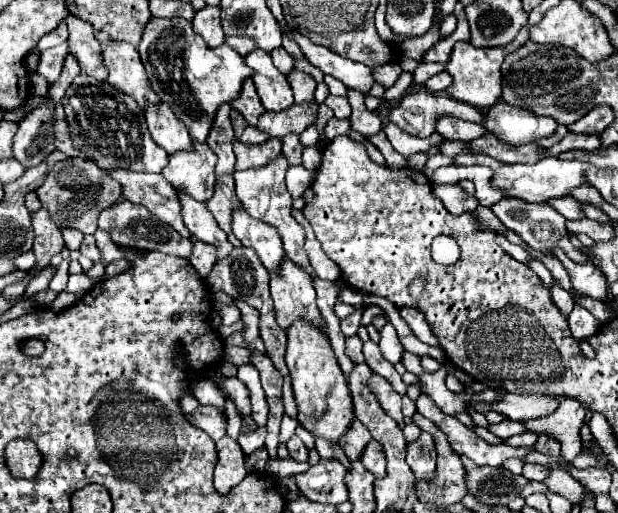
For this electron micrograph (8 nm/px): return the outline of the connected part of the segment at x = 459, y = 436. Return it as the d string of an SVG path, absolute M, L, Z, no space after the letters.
M419 394L417 398L417 412L425 418L429 418L431 422L435 422L449 438L449 444L453 446L453 450L459 456L467 456L469 460L473 460L475 464L487 464L487 466L501 466L507 458L519 458L525 460L529 452L533 452L535 448L513 448L509 444L497 444L491 446L485 440L481 440L473 430L465 428L457 418L449 418L445 416L435 404L433 400L429 400L427 394Z

